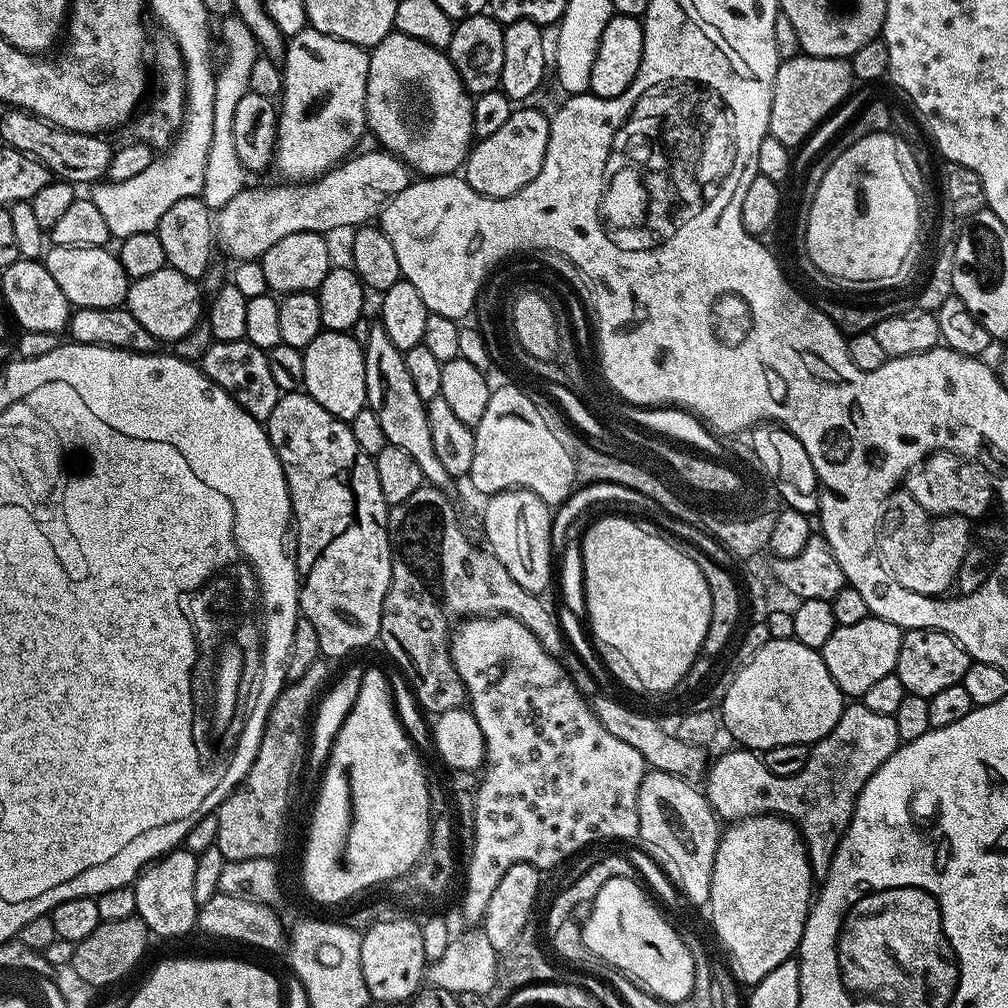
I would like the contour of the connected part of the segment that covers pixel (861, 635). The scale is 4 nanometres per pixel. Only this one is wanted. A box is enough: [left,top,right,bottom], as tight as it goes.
[818,614,904,698]

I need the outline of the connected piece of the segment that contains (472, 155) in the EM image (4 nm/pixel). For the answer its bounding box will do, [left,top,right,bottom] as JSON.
[462,106,550,199]

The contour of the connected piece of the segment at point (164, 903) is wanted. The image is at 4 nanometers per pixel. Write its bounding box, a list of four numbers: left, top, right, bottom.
[134,846,198,936]

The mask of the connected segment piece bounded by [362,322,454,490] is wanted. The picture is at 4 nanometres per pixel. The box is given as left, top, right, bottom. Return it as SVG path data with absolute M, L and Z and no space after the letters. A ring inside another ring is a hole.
M378 322L370 326L370 338L362 346L366 362L366 407L378 414L378 423L382 425L382 434L386 434L388 443L398 446L398 450L406 450L414 462L418 462L418 470L422 470L425 481L433 488L451 489L454 477L446 474L442 462L438 462L438 453L434 451L434 442L430 435L430 422L426 401L418 398L418 390L414 390L414 381L410 379L410 370L406 370L404 353L394 342L390 342L390 334Z

